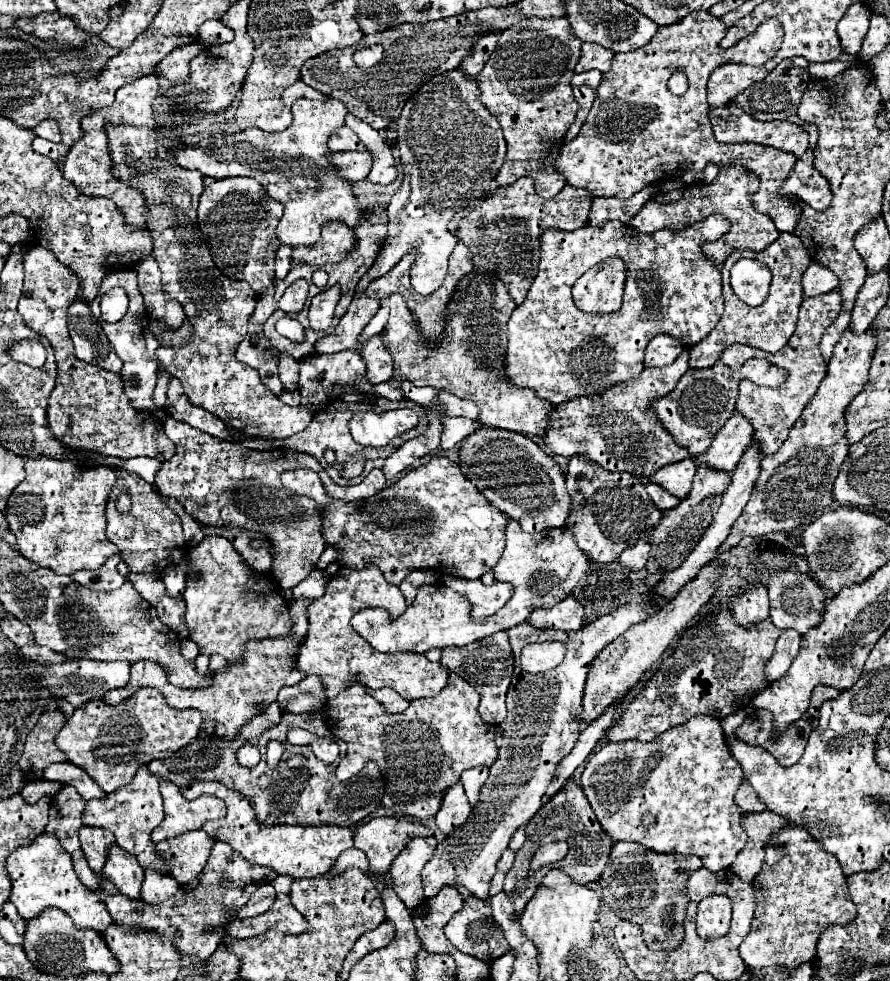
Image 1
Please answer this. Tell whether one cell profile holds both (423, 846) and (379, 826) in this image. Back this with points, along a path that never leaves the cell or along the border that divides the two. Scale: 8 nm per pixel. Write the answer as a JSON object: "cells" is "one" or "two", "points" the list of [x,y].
{"cells":"two","points":[[378,875],[385,875],[389,872],[391,862],[407,847],[409,840],[415,839],[417,836],[434,836]]}

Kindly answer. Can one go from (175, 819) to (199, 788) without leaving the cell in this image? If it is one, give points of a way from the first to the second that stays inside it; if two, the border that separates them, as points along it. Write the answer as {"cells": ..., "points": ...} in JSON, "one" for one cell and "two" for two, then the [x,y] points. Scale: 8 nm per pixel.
{"cells":"two","points":[[180,788],[183,797],[189,801],[194,801],[194,799],[202,795],[211,795],[218,797],[218,799],[223,799],[224,802]]}

